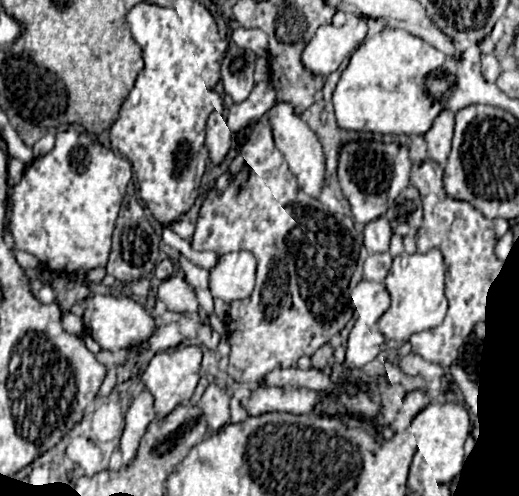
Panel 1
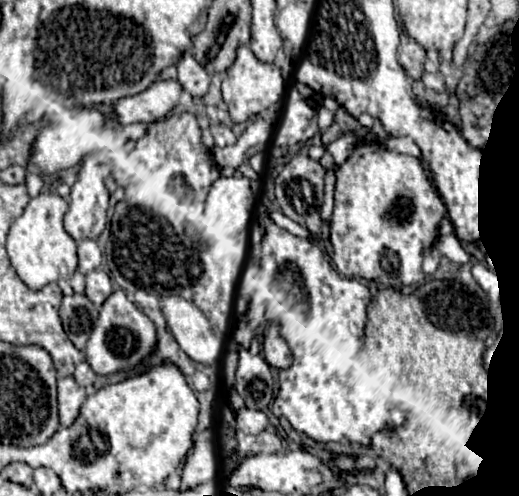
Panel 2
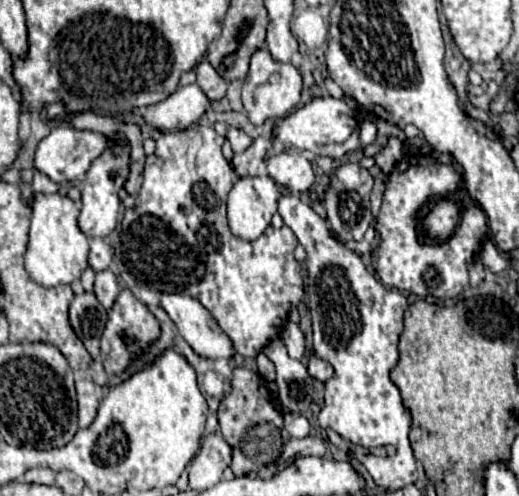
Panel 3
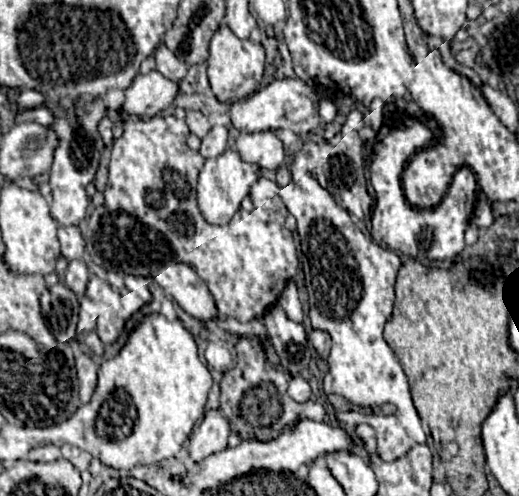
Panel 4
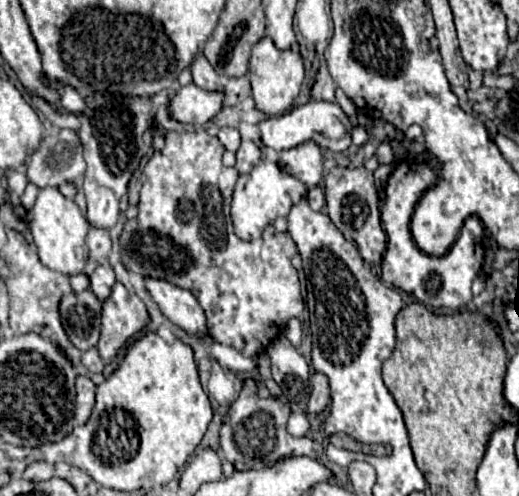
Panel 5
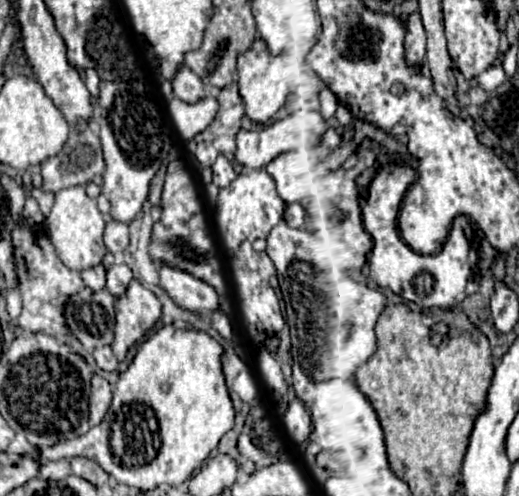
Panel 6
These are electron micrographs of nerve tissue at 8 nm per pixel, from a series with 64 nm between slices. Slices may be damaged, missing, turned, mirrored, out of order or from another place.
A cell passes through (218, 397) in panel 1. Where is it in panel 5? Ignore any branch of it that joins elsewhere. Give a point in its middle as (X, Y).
(204, 76)

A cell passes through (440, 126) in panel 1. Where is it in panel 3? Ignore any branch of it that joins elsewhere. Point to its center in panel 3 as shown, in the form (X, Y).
(89, 394)

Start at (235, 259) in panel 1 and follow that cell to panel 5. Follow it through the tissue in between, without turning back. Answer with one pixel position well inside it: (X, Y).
(267, 193)

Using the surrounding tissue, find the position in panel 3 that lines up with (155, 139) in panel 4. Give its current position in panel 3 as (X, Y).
(190, 152)

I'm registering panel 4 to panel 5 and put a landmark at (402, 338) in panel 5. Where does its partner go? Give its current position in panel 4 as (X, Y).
(399, 297)

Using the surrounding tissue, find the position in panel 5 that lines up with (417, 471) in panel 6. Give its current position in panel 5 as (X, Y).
(436, 470)

